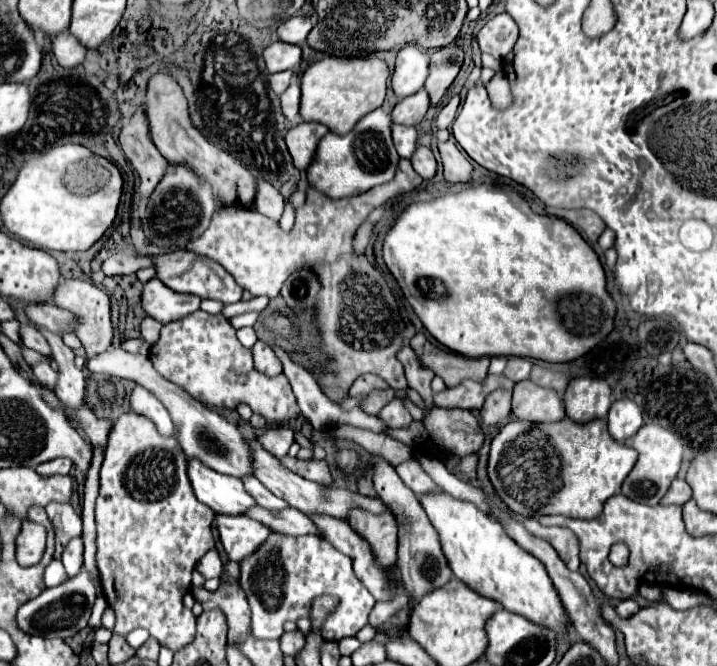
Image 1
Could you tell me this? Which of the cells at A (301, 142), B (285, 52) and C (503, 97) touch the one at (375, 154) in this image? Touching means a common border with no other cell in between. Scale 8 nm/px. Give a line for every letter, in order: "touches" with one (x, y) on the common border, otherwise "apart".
A: touches (316, 149)
B: apart
C: apart

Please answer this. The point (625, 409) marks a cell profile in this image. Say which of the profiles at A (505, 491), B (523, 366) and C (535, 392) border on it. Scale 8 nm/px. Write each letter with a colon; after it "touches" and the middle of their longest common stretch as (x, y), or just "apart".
A: touches (610, 433)
B: apart
C: apart

